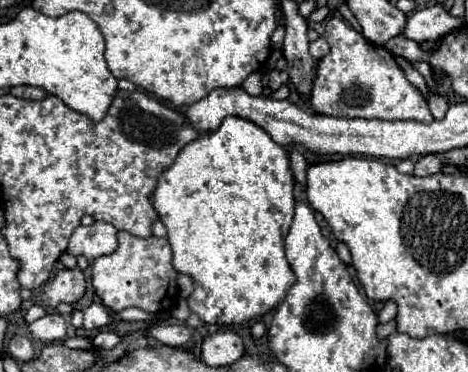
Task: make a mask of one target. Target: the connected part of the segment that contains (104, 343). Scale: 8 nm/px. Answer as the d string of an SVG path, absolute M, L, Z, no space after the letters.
M102 331L102 333L98 333L96 337L94 337L94 347L96 349L112 349L114 345L118 345L118 341L120 341L120 337L116 335L116 333L110 333L110 331Z

